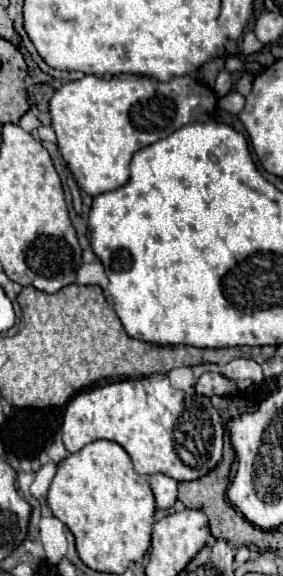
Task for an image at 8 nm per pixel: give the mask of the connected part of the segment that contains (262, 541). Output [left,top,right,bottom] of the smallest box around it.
[179,441,267,551]

